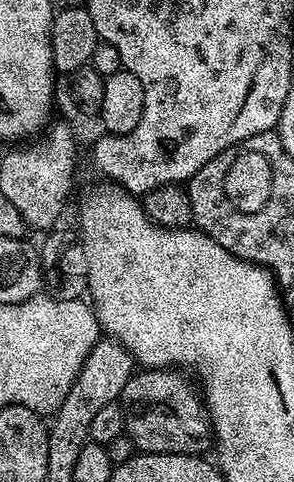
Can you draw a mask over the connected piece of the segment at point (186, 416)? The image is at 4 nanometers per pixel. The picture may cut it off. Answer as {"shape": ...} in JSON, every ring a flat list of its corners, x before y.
{"shape":[[142,369,130,376,124,385,120,402,124,413,125,434,134,443,139,452,152,455,197,455,211,450,212,424,206,410,206,404,200,398,195,384,185,379,178,369]]}

